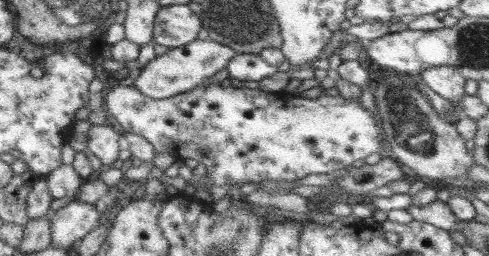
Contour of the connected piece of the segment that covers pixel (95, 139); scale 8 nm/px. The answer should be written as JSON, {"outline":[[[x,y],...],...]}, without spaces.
{"outline":[[[94,124],[87,132],[88,152],[96,155],[102,162],[103,169],[119,164],[118,138],[120,131],[117,126]]]}

